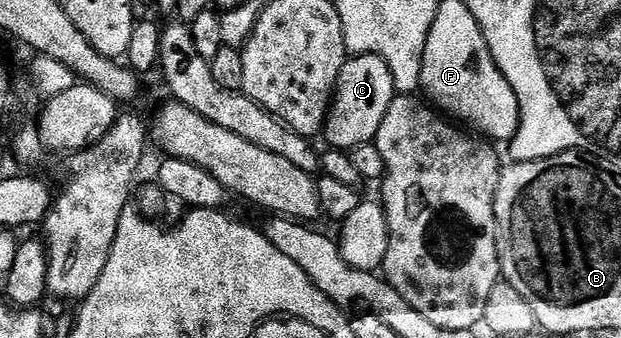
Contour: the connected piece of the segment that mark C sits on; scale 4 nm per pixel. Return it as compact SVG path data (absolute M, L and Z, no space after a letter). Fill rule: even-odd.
M359 54L347 57L346 63L342 66L342 71L338 77L338 85L334 87L334 96L330 104L330 113L326 116L324 127L324 139L326 146L335 150L349 152L374 141L374 137L380 132L380 124L384 124L384 116L388 113L388 108L396 96L392 72L380 56L371 54Z

